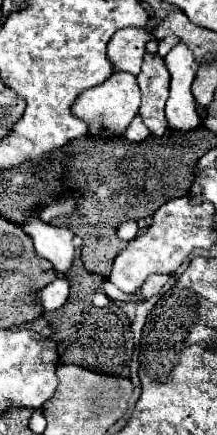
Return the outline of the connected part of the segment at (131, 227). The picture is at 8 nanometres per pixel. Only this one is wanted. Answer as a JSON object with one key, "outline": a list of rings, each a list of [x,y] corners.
{"outline":[[[126,220],[118,226],[118,236],[122,240],[132,240],[132,238],[136,238],[136,234],[138,234],[138,224],[134,220]]]}

